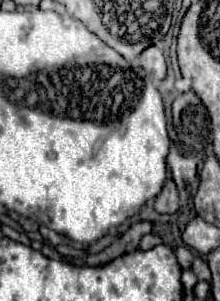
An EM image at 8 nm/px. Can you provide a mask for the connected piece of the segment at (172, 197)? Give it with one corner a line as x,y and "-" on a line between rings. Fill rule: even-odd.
168,179
166,185
164,185
164,189
162,189
162,193
156,197
154,209
158,213
172,215
172,213
178,211
178,207
180,207
180,203
178,203
178,187
176,187
176,183
172,179

